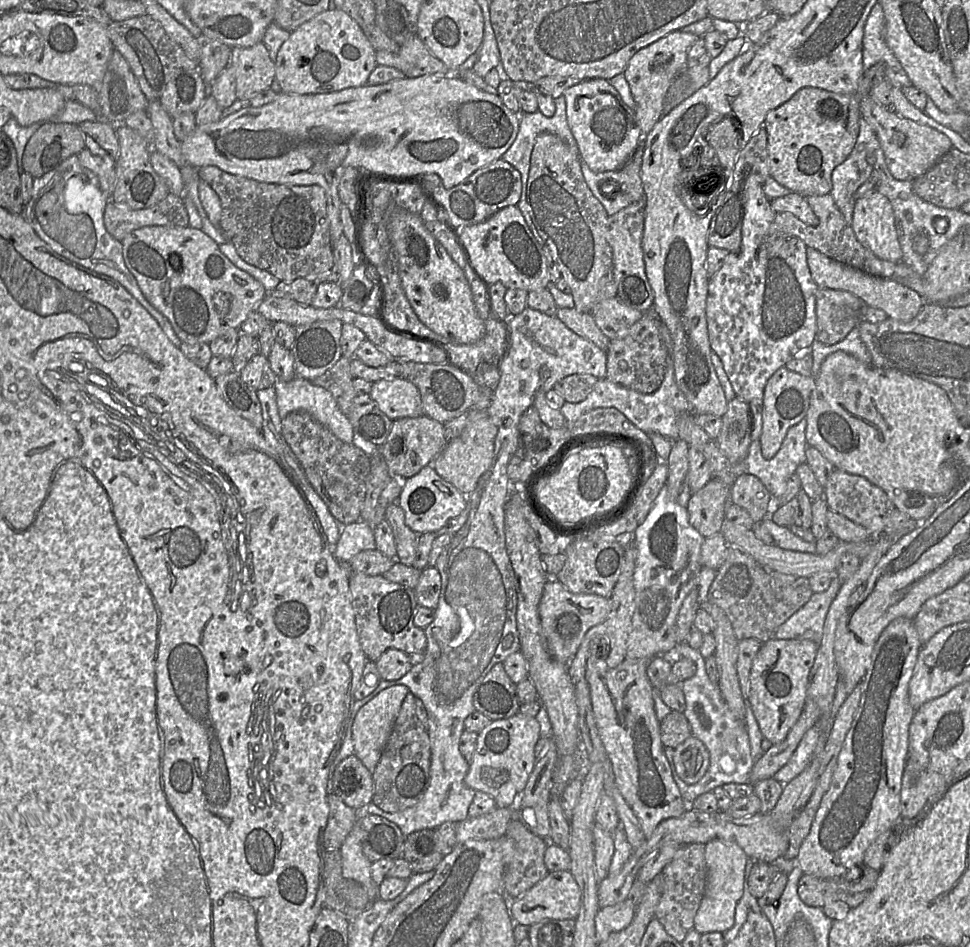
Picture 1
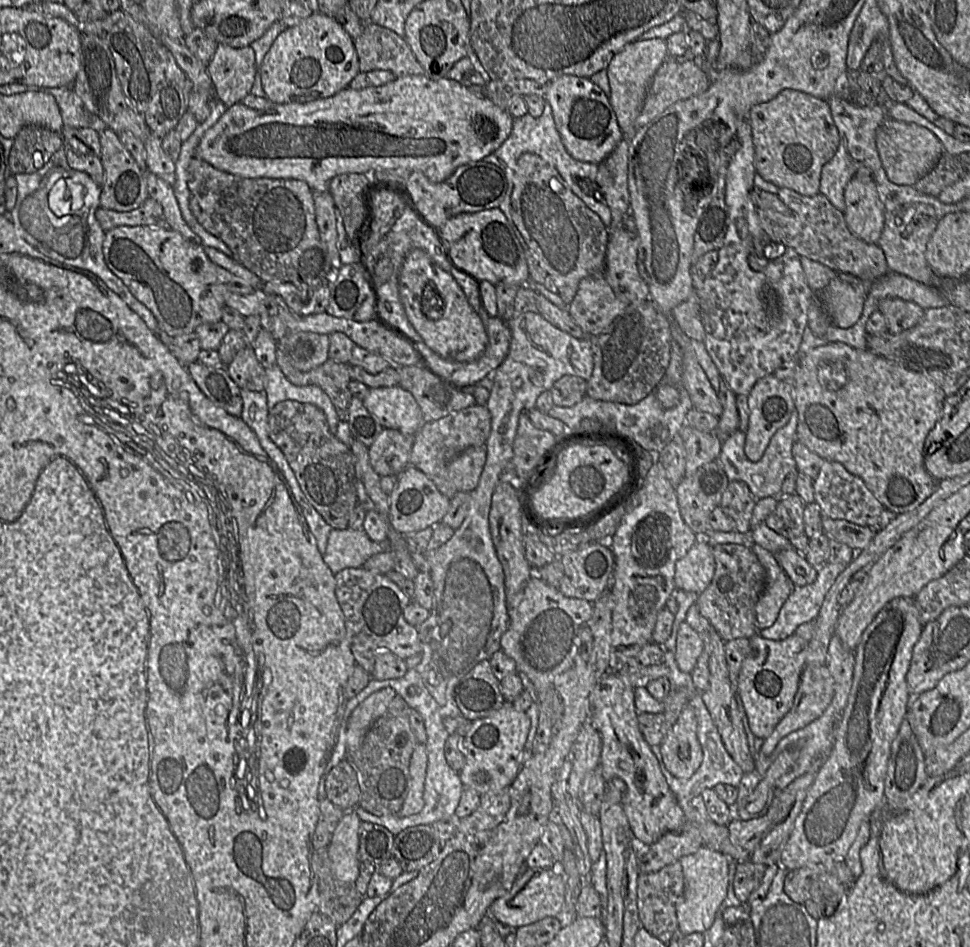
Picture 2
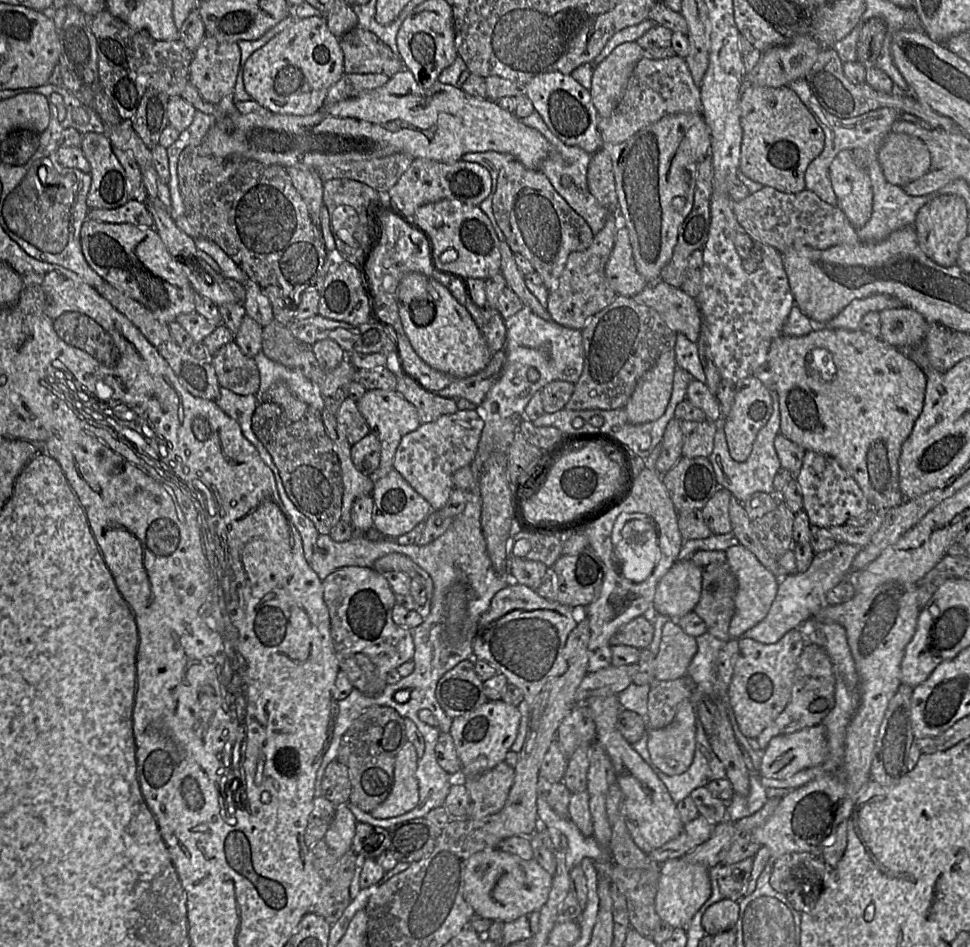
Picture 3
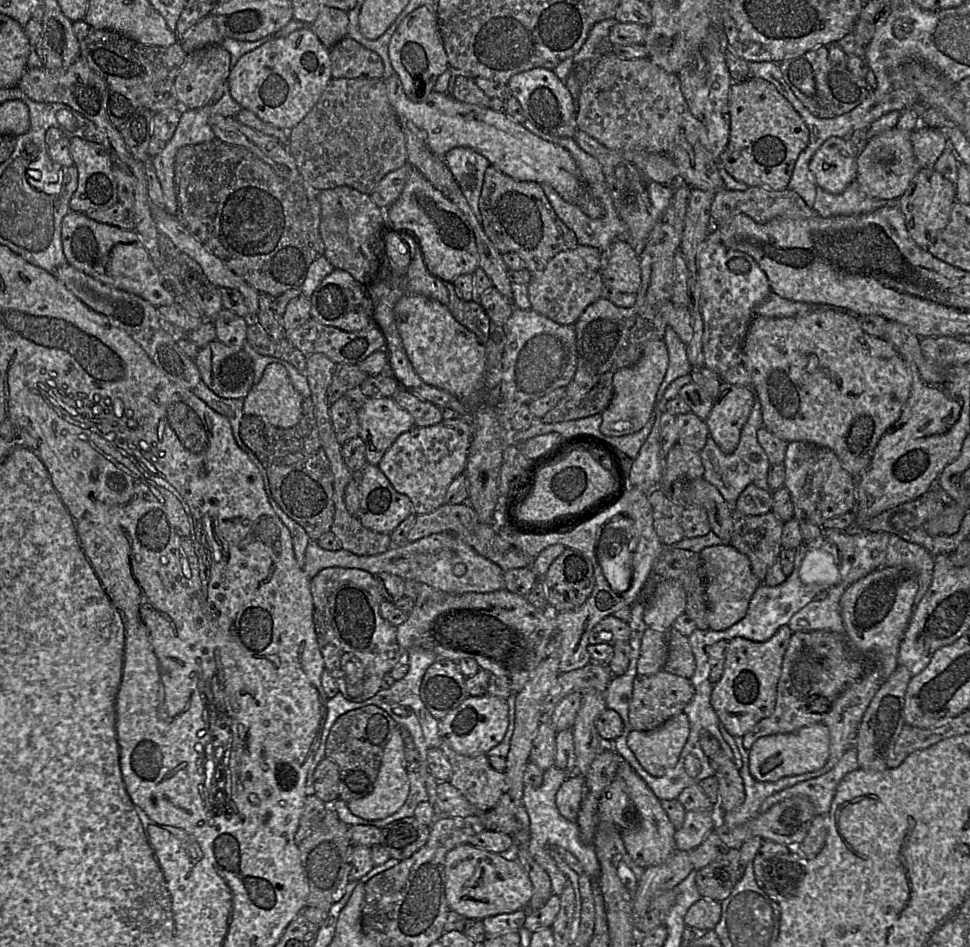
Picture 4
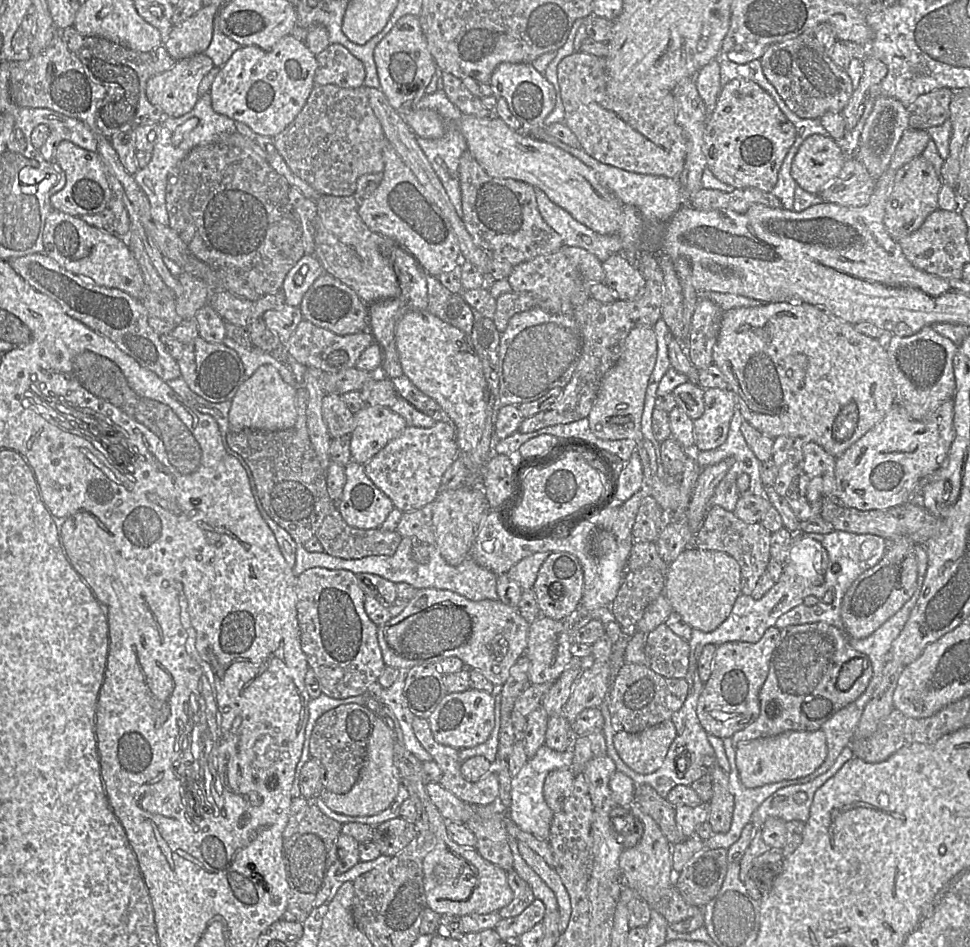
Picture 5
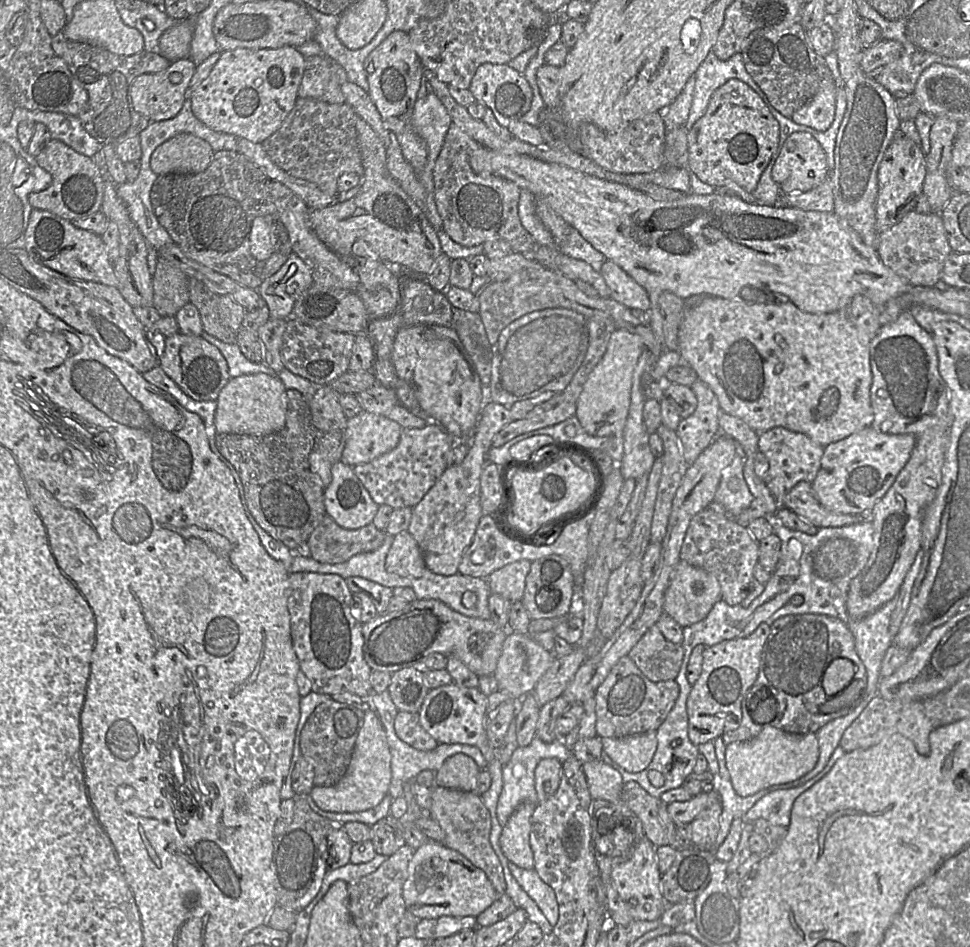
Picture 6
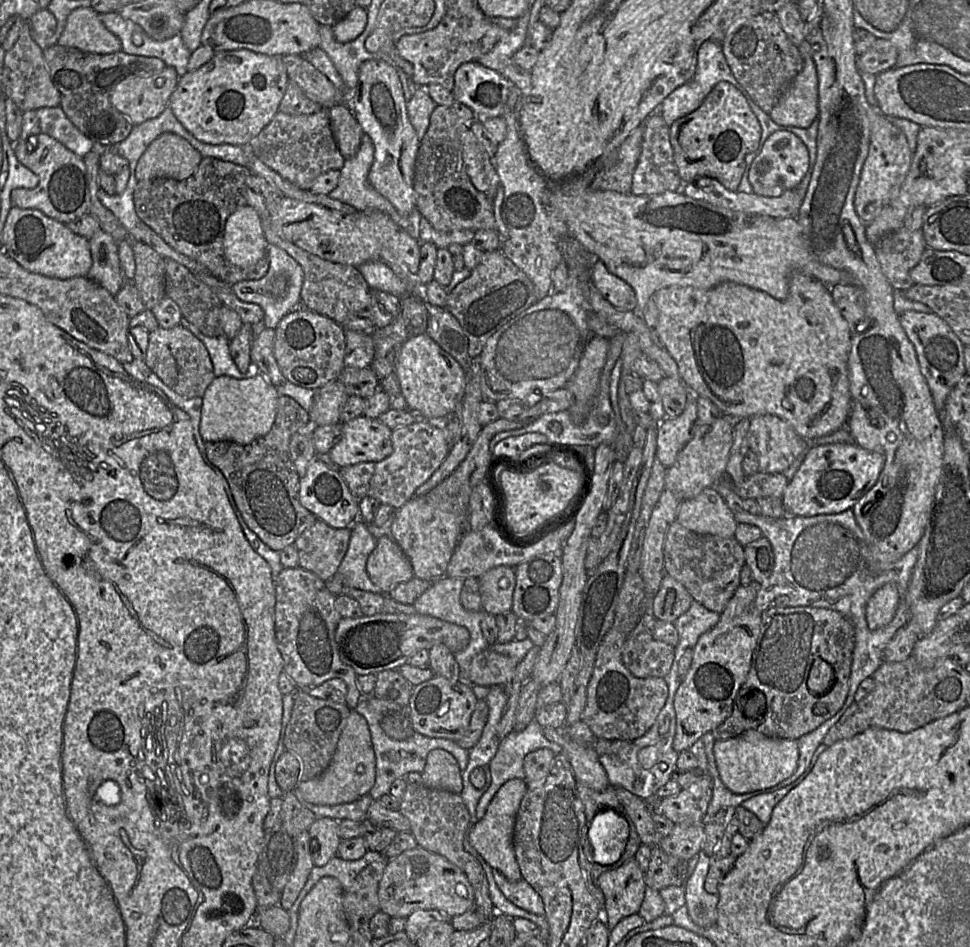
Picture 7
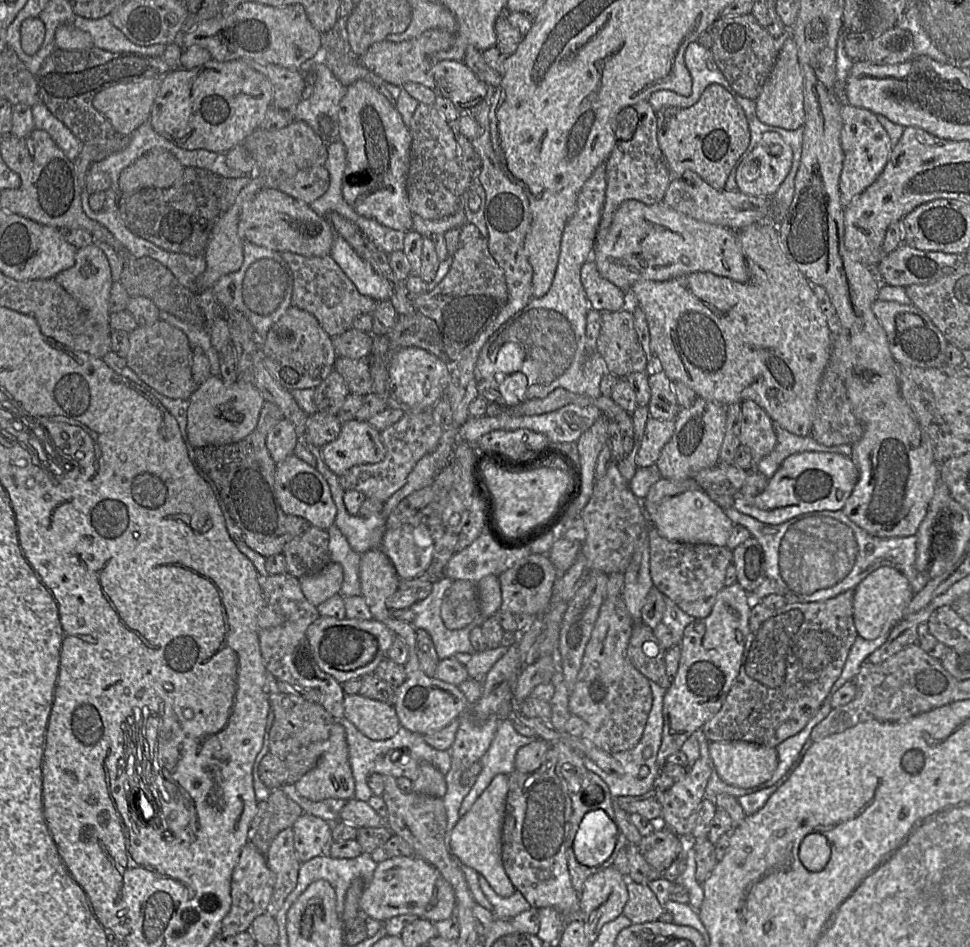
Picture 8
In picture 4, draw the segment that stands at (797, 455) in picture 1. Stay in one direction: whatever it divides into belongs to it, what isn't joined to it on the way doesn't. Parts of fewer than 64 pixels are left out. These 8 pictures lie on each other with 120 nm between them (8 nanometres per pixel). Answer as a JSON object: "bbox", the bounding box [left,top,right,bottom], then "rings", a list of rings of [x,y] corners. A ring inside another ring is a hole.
{"bbox":[699,401,771,507],"rings":[[[756,401],[747,423],[741,430],[739,444],[733,453],[723,453],[710,437],[708,437],[704,448],[699,452],[704,467],[703,480],[715,486],[731,507],[734,507],[742,491],[750,484],[760,489],[770,491],[767,476],[771,463],[757,440],[757,431],[762,427],[763,419],[761,408]],[[751,454],[757,456],[756,462],[750,461],[749,457]]]}

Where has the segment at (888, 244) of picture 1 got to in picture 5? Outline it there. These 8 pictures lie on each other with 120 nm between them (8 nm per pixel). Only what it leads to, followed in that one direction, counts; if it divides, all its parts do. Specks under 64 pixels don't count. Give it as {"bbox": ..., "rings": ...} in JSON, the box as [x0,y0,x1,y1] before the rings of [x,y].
{"bbox":[791,134,846,194],"rings":[[[814,134],[800,145],[791,164],[791,176],[797,187],[818,194],[839,175],[846,160],[836,140]]]}

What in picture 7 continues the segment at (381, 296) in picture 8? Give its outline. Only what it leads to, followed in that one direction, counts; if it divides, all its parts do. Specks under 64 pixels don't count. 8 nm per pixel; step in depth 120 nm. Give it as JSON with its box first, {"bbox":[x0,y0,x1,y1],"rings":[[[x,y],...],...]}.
{"bbox":[357,262,408,297],"rings":[[[366,262],[358,266],[357,269],[371,290],[384,291],[398,297],[408,294],[407,285],[384,262]]]}

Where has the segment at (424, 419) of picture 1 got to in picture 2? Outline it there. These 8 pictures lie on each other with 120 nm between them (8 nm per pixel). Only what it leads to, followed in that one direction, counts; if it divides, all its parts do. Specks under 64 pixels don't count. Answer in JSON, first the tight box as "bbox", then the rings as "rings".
{"bbox":[368,429,414,476],"rings":[[[384,429],[368,447],[372,468],[379,476],[398,476],[410,465],[414,435]]]}

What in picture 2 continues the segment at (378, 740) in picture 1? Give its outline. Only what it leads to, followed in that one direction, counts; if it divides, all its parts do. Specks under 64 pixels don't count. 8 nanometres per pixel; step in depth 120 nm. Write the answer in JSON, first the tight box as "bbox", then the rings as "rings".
{"bbox":[347,688,397,750],"rings":[[[384,688],[371,694],[352,712],[347,728],[347,749],[357,750],[373,723],[386,711],[397,695],[392,688]]]}

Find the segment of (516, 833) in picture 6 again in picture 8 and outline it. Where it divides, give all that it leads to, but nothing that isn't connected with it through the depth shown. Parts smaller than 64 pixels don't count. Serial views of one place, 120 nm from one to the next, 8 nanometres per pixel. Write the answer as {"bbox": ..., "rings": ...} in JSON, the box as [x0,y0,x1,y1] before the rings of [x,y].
{"bbox":[448,775,516,897],"rings":[[[507,775],[495,776],[473,806],[448,831],[448,844],[451,853],[462,864],[476,870],[480,876],[484,877],[491,888],[501,897],[509,897],[516,891],[505,872],[502,861],[508,787]]]}

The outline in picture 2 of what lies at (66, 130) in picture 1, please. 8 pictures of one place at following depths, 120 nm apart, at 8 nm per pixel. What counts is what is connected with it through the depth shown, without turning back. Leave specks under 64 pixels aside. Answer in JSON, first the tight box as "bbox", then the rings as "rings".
{"bbox":[7,126,65,174],"rings":[[[24,126],[13,138],[14,143],[7,158],[8,174],[34,173],[42,169],[53,154],[65,147],[61,132],[50,130],[43,126]]]}

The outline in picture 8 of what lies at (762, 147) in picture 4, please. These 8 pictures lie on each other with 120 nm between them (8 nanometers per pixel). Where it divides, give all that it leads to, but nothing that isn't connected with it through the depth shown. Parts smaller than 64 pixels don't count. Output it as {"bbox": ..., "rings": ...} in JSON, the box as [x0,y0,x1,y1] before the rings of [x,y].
{"bbox":[656,83,750,190],"rings":[[[717,83],[708,85],[699,100],[690,107],[663,107],[656,111],[657,140],[673,178],[691,170],[716,190],[725,190],[727,178],[737,158],[747,149],[750,132],[745,113],[735,98]]]}

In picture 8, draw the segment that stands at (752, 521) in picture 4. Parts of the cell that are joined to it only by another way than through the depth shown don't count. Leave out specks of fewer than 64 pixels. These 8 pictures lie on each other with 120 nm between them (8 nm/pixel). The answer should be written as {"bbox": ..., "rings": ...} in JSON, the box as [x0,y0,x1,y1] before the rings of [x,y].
{"bbox":[649,527,733,620],"rings":[[[653,527],[649,532],[649,547],[653,586],[696,620],[706,618],[712,611],[717,594],[726,586],[726,569],[733,561],[733,551],[726,546],[670,541],[660,536]]]}

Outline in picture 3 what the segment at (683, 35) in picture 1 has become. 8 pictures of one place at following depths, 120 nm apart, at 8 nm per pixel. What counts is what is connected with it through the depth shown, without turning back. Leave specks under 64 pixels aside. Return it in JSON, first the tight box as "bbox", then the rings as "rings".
{"bbox":[589,42,644,118],"rings":[[[628,42],[595,67],[589,91],[599,116],[606,118],[613,113],[643,53],[644,49],[636,42]]]}

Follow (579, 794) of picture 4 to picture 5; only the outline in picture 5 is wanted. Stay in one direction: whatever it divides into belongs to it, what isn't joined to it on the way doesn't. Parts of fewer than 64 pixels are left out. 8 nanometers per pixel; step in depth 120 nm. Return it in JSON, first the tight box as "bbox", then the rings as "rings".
{"bbox":[543,769,576,813],"rings":[[[570,769],[554,770],[545,779],[543,794],[547,805],[556,813],[560,812],[570,797],[576,774]]]}

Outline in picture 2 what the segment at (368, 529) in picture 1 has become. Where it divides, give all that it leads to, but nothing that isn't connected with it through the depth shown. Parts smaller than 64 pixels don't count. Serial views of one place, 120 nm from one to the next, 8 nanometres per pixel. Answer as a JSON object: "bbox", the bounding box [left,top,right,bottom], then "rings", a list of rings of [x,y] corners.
{"bbox":[323,529,389,574],"rings":[[[361,529],[331,530],[323,560],[333,574],[345,568],[360,568],[371,556],[389,549],[388,543],[375,542]]]}

